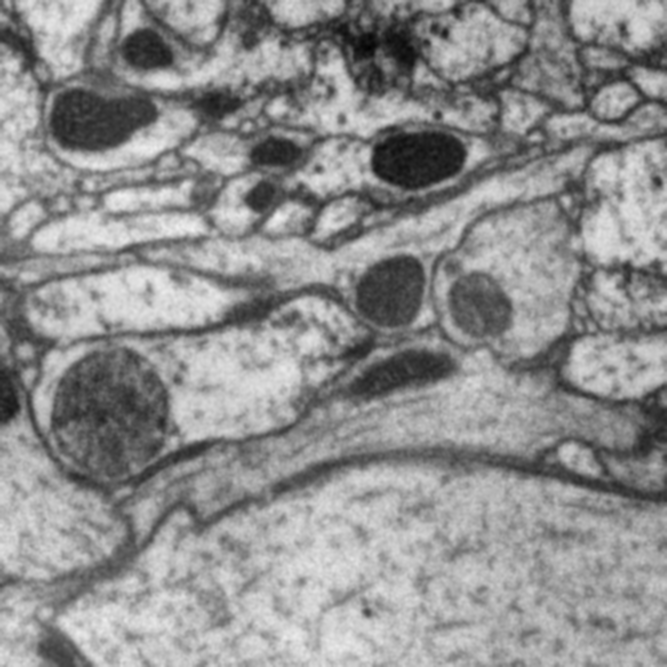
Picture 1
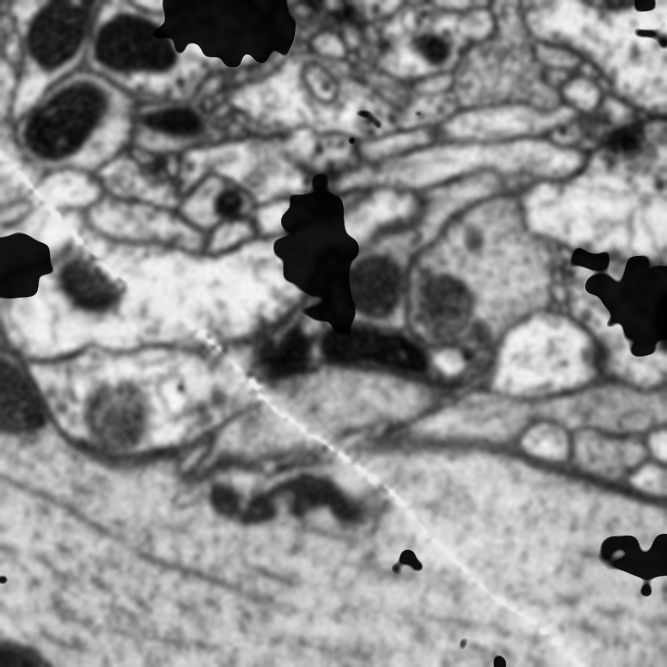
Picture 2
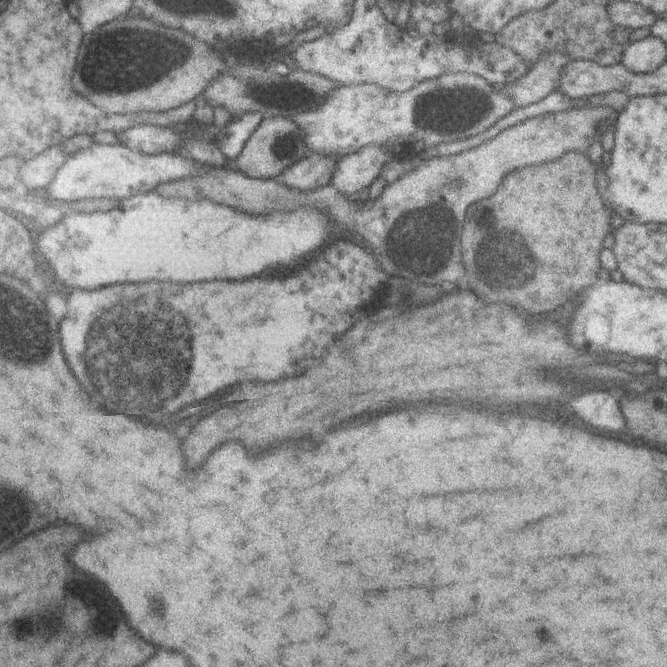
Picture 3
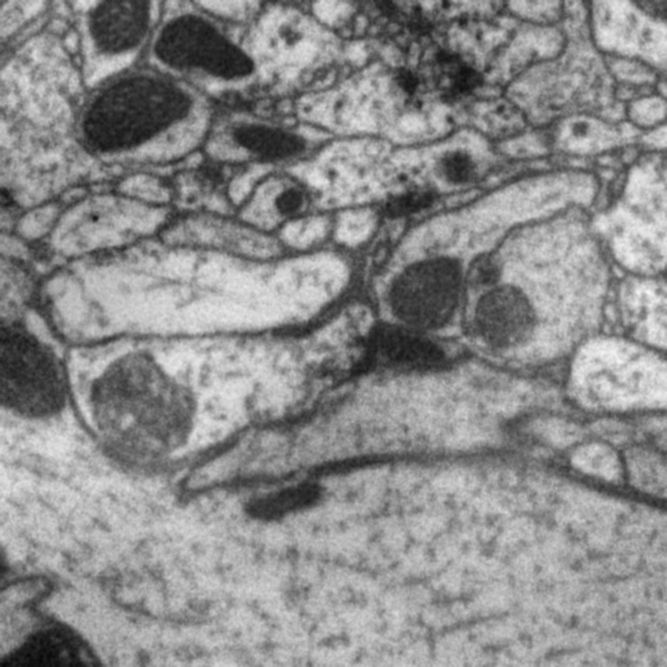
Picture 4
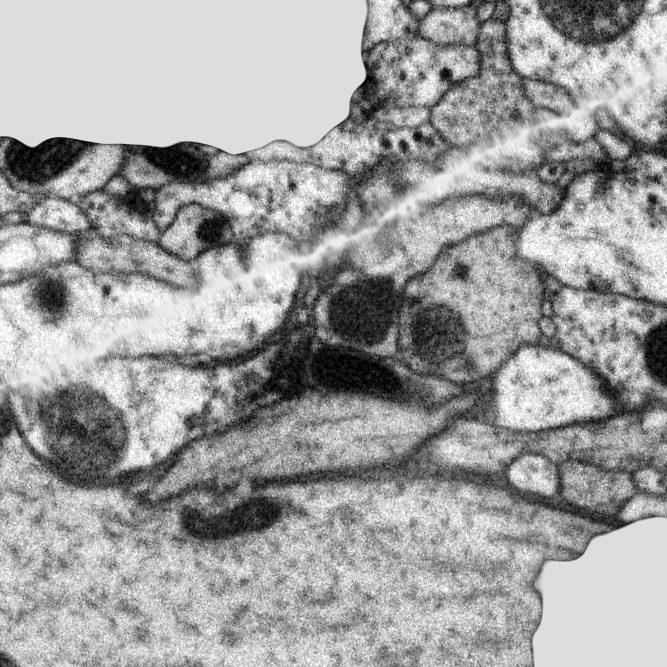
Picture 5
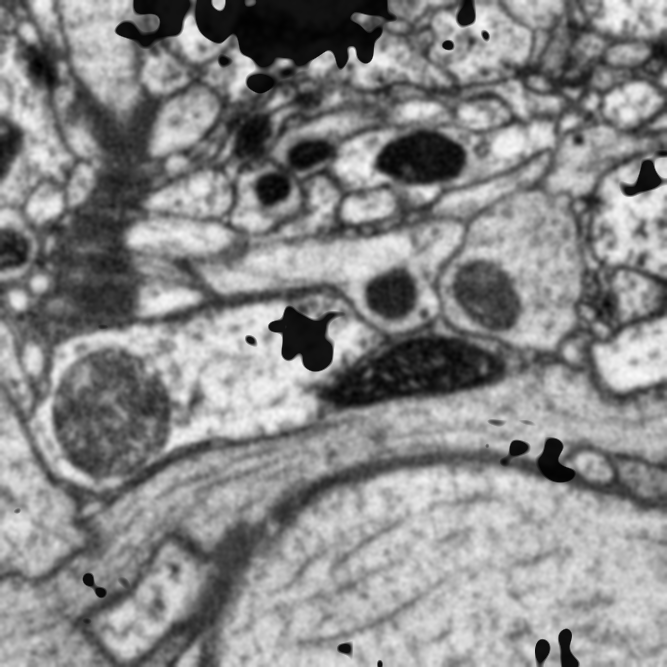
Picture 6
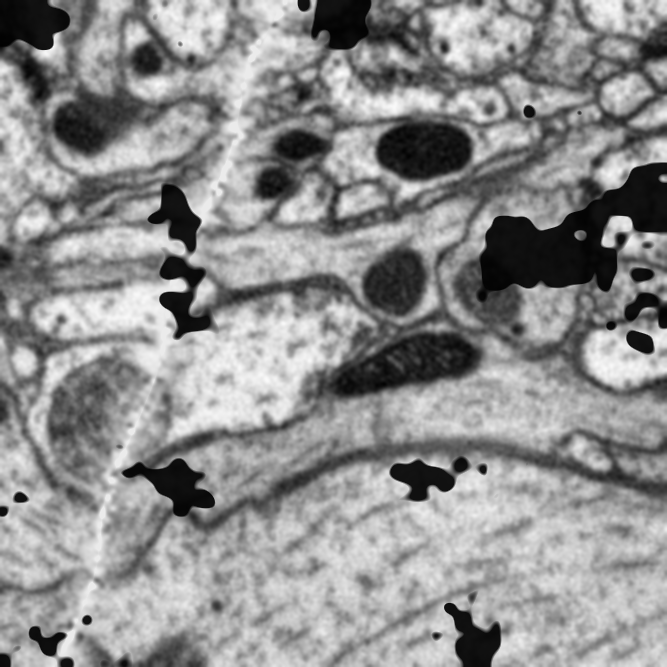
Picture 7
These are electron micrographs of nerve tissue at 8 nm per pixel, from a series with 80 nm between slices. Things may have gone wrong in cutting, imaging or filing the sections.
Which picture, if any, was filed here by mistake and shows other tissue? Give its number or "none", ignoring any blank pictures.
none

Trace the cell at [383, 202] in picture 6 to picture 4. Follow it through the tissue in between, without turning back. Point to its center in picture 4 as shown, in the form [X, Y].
[353, 228]

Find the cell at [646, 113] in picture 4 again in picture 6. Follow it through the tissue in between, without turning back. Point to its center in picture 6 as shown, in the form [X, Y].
[626, 107]

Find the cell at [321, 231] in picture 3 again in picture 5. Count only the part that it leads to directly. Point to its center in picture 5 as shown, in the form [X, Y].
[67, 317]

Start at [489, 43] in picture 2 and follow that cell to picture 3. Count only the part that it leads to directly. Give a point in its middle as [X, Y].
[578, 23]

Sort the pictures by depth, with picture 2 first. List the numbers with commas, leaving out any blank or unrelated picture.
2, 5, 4, 3, 1, 7, 6

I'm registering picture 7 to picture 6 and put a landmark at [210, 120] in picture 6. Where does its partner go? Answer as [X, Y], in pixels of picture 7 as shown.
[209, 130]

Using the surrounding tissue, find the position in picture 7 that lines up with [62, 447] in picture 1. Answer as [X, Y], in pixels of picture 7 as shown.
[59, 456]

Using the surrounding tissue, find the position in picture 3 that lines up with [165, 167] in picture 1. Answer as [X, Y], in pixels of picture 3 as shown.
[200, 110]

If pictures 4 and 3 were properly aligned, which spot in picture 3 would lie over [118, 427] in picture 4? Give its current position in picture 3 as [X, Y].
[111, 376]

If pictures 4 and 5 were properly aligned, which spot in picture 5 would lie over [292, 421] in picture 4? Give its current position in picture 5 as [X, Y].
[234, 442]

